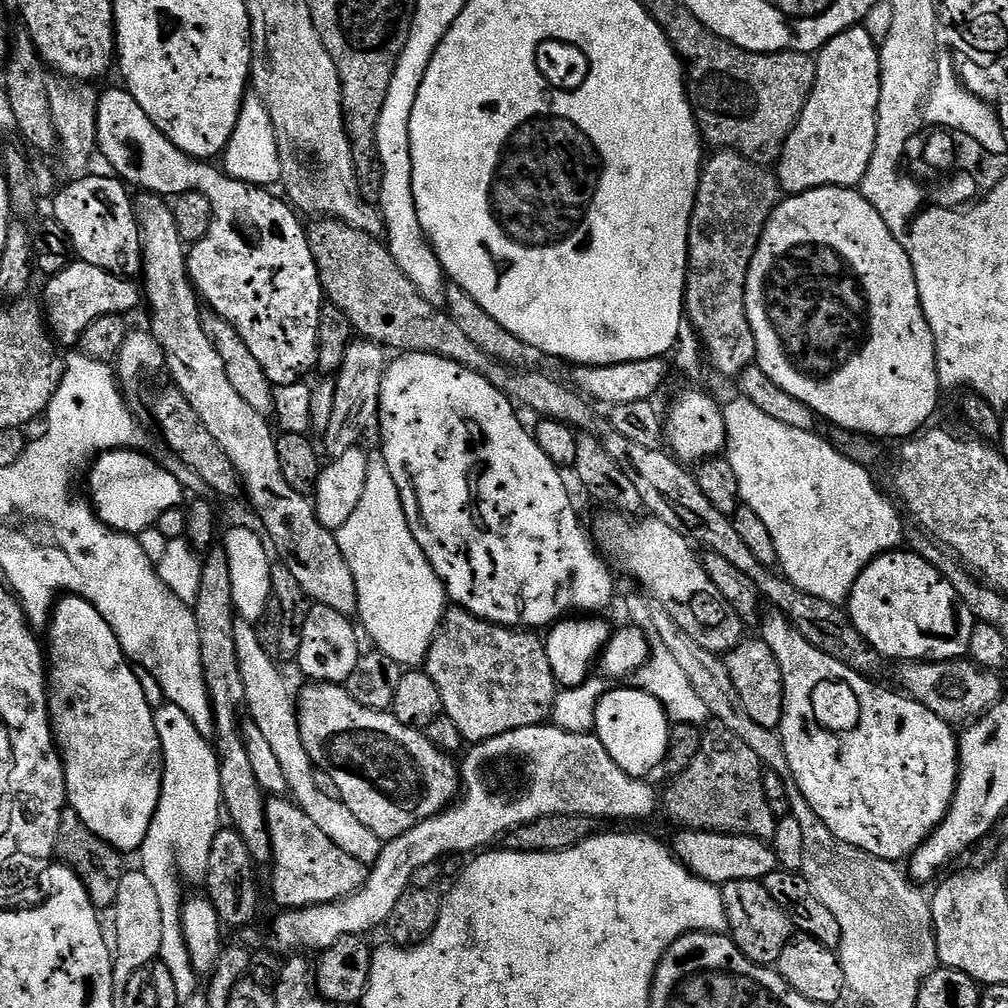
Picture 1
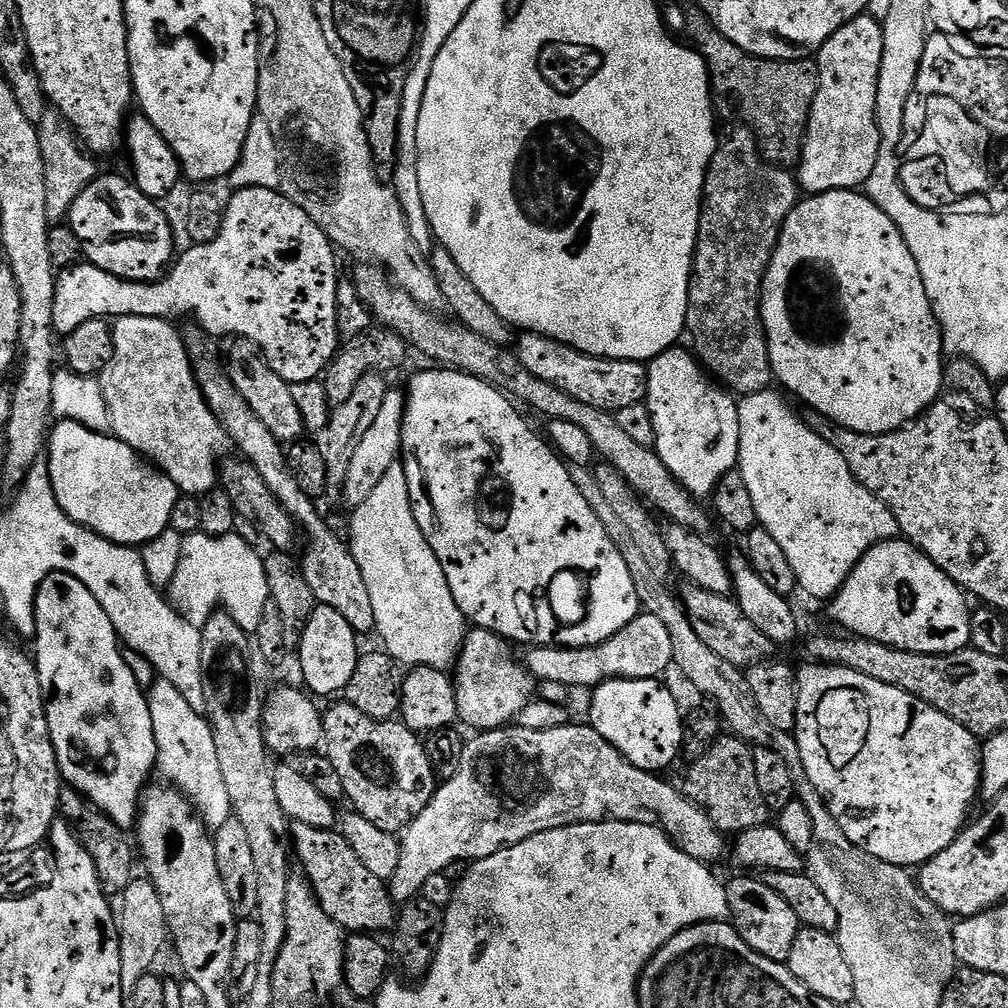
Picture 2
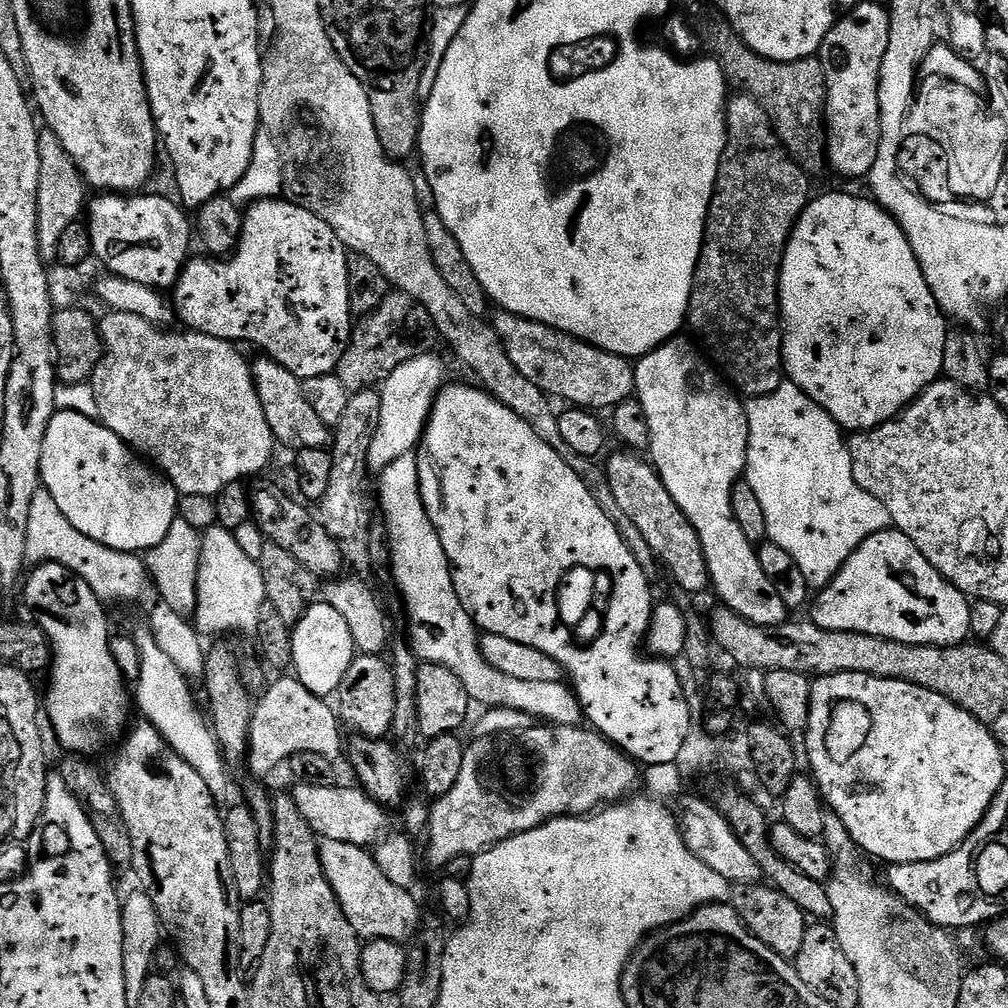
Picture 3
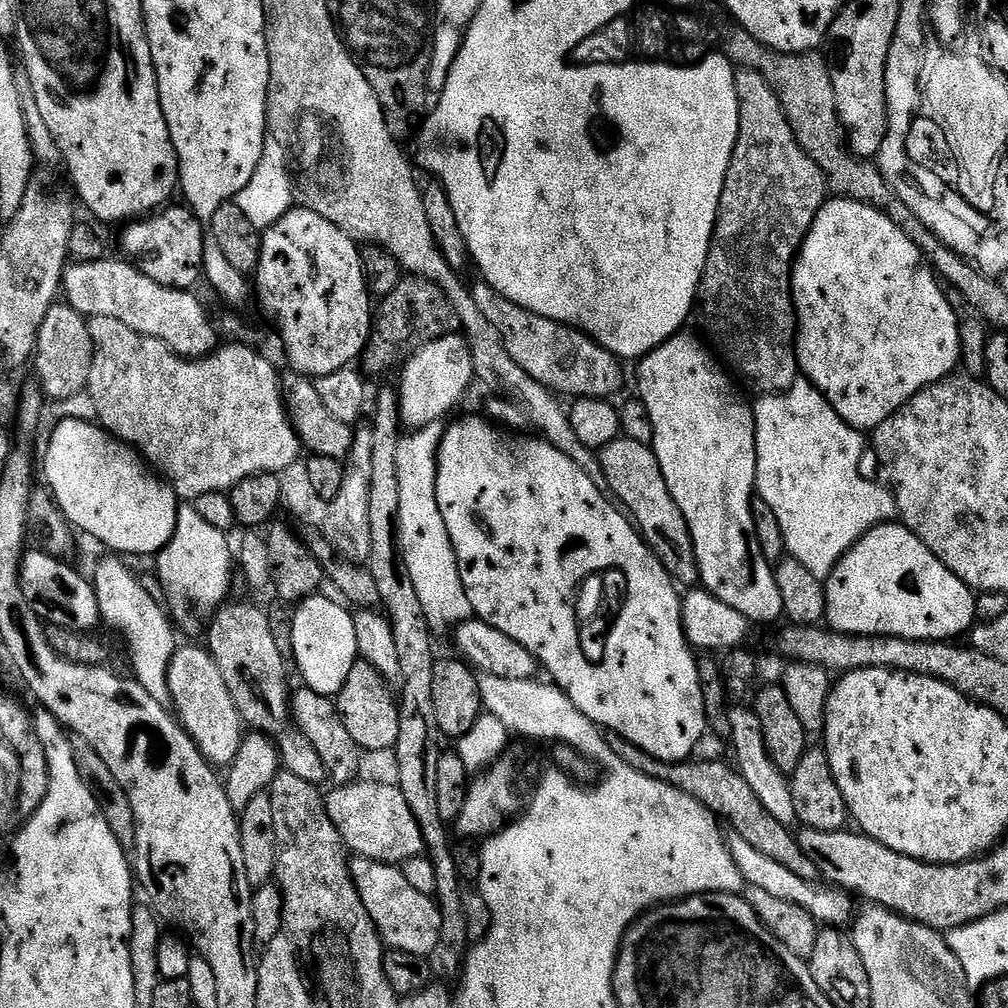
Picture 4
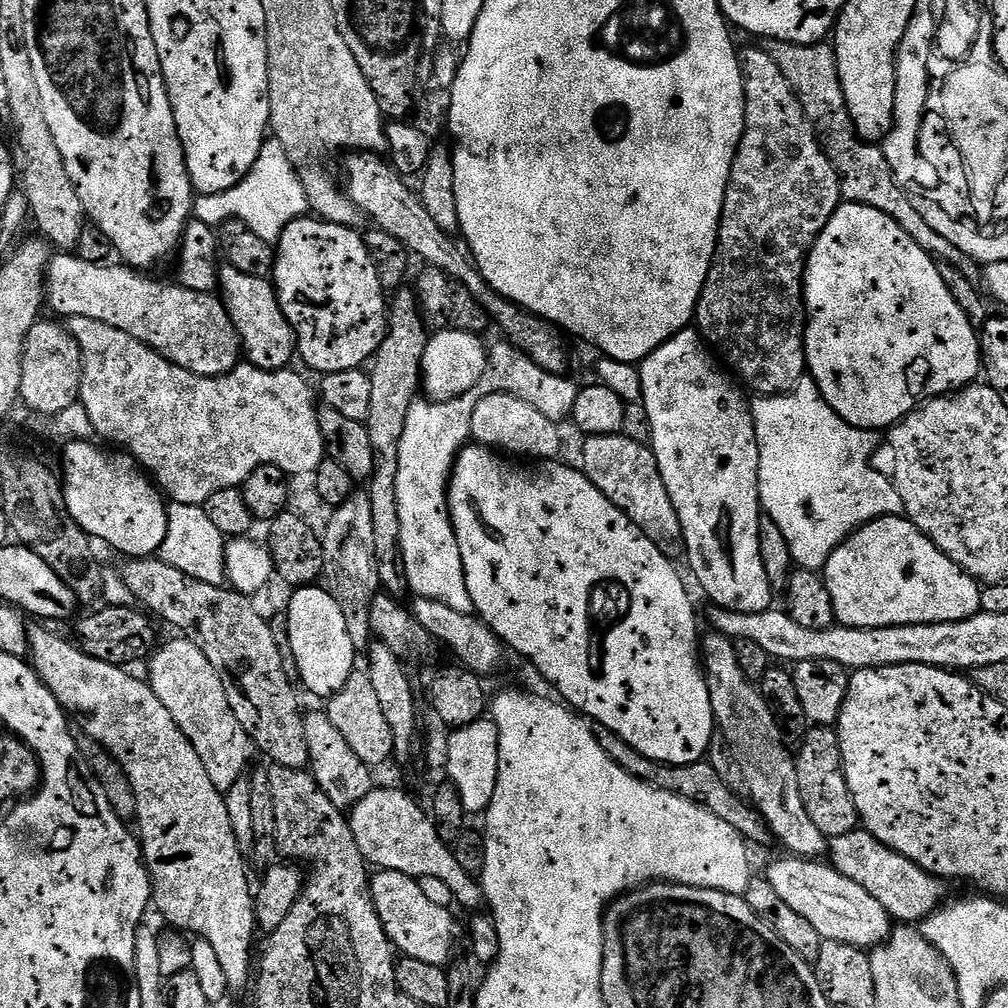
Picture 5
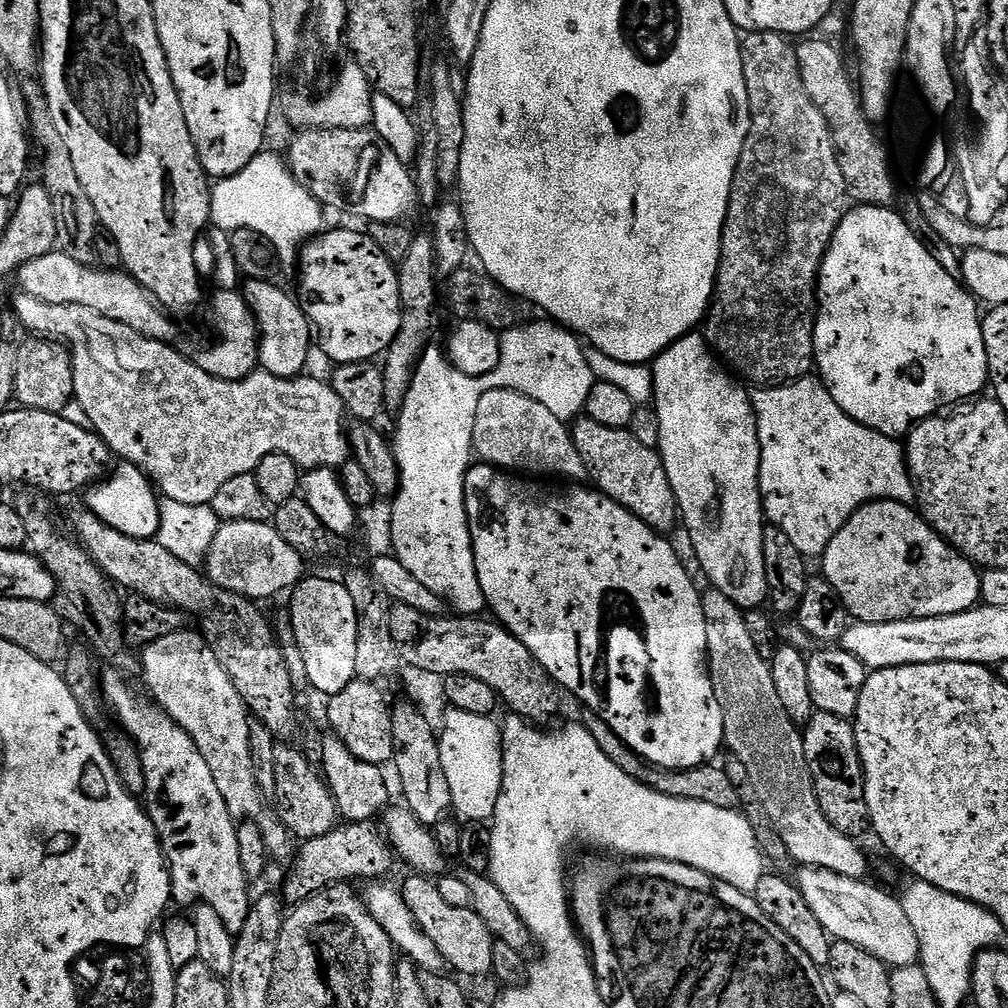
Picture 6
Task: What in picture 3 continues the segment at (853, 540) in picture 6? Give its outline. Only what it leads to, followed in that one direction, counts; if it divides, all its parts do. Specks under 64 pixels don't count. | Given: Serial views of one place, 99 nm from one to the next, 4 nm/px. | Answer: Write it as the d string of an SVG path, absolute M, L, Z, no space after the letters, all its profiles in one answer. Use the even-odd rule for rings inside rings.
M895 530L866 538L836 577L819 589L817 596L820 597L810 620L822 626L822 630L857 632L903 644L933 644L939 648L963 644L970 636L969 597L934 570L906 534Z

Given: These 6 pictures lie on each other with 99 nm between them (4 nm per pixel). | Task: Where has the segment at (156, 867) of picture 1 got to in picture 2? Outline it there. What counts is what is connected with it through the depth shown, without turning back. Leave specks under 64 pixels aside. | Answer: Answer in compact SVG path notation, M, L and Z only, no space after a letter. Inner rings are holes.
M157 679L156 685L147 689L150 718L154 722L154 738L158 742L156 763L158 772L165 781L179 788L192 802L192 807L200 813L205 828L214 830L233 816L230 798L218 766L218 753L214 747L214 734L207 719L169 680Z

